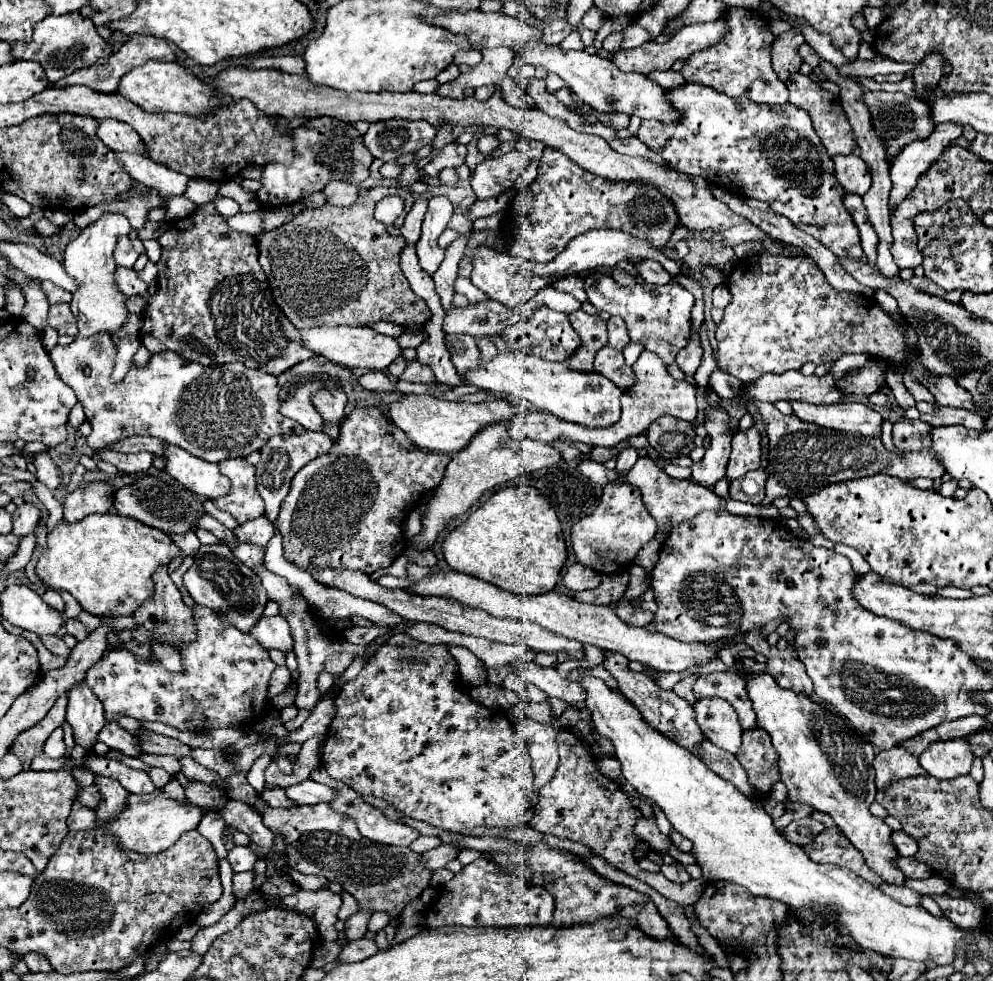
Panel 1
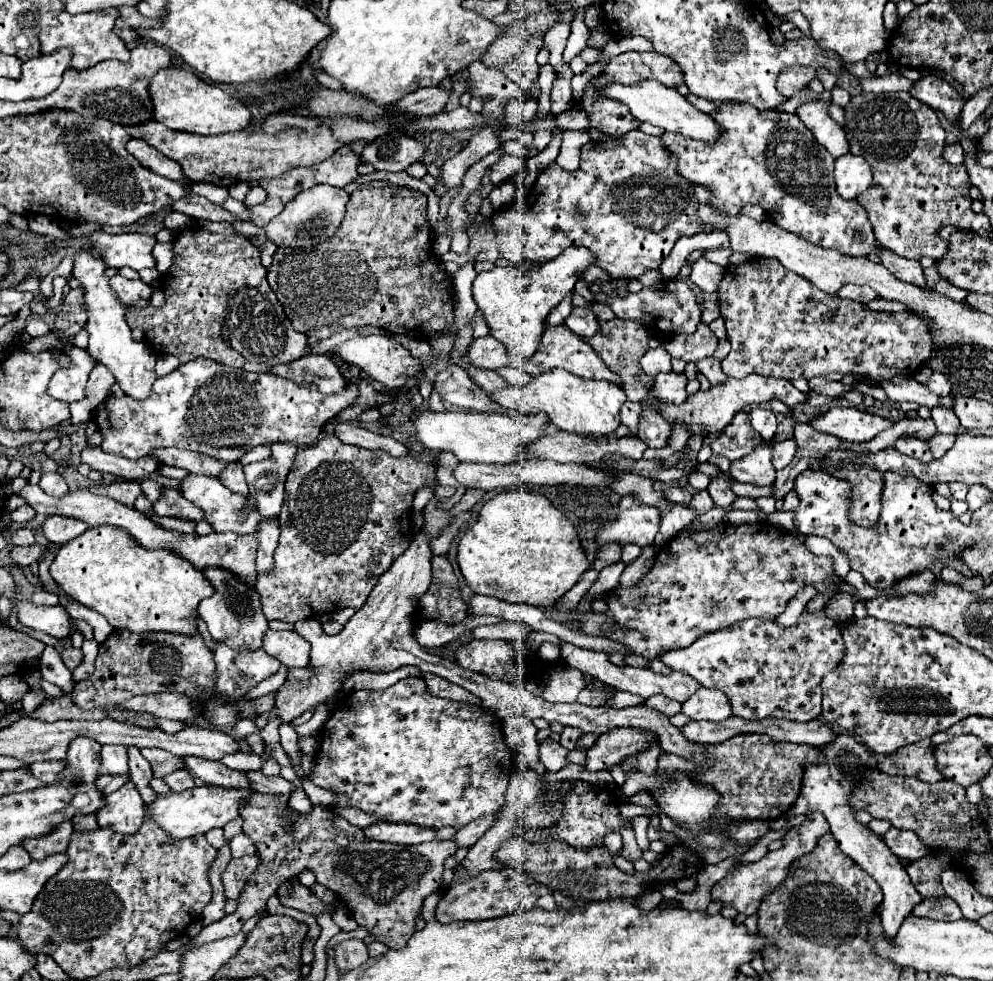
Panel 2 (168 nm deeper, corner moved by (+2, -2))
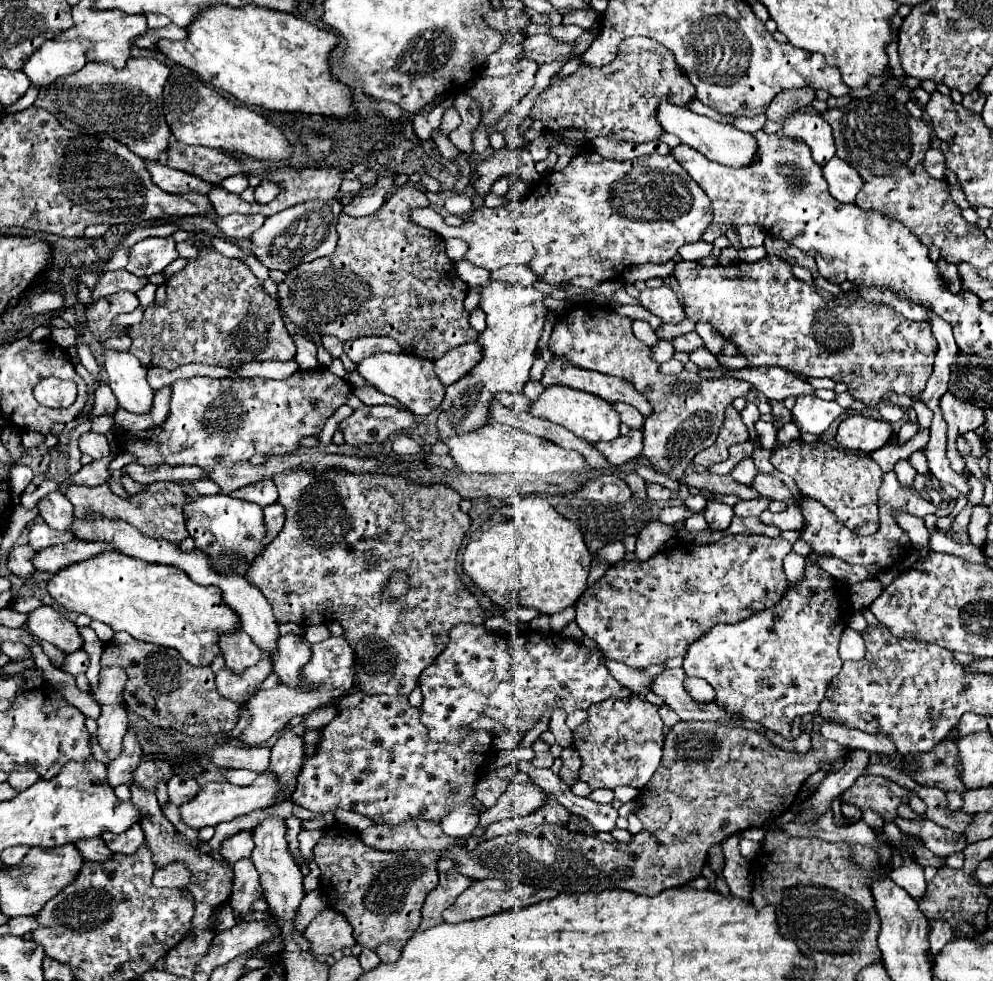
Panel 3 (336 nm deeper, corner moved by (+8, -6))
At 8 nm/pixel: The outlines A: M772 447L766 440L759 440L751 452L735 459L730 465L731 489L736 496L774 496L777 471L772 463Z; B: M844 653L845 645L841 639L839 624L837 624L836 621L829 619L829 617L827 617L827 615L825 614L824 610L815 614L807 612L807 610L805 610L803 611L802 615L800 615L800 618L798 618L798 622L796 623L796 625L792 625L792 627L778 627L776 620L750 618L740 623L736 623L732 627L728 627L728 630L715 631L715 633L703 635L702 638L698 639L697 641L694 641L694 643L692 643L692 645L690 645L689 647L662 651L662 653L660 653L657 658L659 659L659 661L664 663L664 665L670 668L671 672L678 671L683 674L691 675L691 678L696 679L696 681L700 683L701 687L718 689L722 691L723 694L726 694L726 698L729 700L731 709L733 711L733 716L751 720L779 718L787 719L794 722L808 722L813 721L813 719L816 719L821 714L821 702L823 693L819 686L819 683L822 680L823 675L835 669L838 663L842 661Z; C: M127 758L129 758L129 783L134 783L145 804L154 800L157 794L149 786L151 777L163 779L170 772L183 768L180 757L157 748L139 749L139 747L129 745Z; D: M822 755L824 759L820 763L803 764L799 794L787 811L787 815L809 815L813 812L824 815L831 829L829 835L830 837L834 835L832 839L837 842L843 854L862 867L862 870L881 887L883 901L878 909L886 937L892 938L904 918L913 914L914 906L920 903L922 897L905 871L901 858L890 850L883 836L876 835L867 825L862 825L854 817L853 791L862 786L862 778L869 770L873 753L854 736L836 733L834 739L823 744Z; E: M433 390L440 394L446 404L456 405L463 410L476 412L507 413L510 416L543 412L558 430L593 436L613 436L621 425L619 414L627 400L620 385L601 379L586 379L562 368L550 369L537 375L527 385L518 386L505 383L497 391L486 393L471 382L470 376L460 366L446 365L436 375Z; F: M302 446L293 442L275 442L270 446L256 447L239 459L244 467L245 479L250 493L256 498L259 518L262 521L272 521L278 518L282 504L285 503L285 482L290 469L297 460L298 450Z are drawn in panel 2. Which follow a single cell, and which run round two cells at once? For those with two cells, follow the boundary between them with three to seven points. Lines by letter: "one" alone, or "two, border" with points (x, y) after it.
A: two, border (731, 479), (760, 485), (774, 484)
B: one
C: two, border (141, 749), (140, 752), (149, 763), (153, 775)
D: one
E: two, border (488, 393), (500, 405), (517, 410), (520, 414)
F: two, border (269, 446), (270, 453), (265, 459), (250, 462), (245, 466)

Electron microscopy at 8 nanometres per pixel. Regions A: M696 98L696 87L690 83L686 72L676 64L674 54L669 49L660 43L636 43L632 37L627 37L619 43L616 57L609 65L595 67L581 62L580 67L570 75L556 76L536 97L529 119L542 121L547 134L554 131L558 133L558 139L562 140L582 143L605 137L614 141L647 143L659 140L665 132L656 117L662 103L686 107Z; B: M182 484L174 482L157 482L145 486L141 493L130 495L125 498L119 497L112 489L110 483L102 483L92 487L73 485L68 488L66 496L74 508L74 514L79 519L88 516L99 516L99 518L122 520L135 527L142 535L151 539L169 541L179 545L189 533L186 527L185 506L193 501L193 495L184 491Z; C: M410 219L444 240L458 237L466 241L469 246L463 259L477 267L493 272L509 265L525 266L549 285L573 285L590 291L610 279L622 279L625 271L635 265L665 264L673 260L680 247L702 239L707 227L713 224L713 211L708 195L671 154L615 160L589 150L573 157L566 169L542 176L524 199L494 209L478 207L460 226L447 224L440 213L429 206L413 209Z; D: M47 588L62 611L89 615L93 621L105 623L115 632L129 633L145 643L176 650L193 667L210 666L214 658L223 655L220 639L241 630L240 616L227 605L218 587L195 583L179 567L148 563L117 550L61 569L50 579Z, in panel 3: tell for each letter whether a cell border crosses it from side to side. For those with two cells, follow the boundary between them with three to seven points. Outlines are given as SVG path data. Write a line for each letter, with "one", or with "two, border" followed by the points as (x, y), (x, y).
A: one
B: one
C: one
D: one

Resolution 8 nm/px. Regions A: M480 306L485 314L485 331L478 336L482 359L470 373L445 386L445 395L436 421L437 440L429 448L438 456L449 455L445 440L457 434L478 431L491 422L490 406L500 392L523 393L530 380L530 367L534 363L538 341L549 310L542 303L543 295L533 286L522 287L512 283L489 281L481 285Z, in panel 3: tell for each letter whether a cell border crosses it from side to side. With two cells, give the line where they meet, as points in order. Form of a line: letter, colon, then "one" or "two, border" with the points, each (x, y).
A: one

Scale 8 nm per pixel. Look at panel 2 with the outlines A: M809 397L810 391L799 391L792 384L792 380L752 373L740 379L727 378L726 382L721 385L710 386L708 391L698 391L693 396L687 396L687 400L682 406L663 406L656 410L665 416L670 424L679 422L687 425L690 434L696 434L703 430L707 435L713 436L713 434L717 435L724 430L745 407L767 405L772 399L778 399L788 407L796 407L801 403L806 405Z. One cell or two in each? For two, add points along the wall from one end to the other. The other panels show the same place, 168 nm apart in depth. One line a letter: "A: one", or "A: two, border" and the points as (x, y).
A: one

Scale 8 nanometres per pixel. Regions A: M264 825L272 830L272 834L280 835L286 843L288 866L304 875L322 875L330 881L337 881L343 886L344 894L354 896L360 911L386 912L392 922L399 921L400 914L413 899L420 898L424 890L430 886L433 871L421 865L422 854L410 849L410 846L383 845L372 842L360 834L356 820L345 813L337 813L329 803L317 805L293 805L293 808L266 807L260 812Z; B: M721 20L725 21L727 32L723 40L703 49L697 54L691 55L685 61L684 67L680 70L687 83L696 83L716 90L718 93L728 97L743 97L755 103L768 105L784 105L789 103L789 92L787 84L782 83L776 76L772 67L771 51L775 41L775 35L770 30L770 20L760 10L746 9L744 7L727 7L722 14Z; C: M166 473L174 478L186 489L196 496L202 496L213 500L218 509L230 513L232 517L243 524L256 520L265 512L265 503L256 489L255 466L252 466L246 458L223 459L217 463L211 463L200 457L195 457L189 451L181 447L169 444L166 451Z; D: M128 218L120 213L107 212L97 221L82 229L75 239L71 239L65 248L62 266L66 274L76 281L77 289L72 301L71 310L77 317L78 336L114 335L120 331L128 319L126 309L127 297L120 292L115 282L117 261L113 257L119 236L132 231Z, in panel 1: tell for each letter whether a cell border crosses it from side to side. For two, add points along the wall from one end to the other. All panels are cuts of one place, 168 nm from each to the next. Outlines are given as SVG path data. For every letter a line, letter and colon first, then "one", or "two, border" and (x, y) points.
A: one
B: one
C: two, border (217, 464), (218, 469), (230, 482), (230, 488), (225, 495), (213, 500)
D: one

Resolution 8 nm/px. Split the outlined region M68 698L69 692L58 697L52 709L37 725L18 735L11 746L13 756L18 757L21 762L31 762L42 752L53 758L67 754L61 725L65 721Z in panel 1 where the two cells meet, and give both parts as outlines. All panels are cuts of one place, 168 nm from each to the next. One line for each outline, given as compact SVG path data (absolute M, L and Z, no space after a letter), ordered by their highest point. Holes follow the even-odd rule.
M69 692L58 697L52 709L37 725L18 735L11 746L13 756L18 757L21 762L31 762L34 757L43 752L44 742L50 737L52 731L61 727L65 721L68 698Z
M58 727L52 731L52 734L44 742L43 752L48 755L48 757L62 757L62 755L67 754L67 747L63 741L63 729Z

